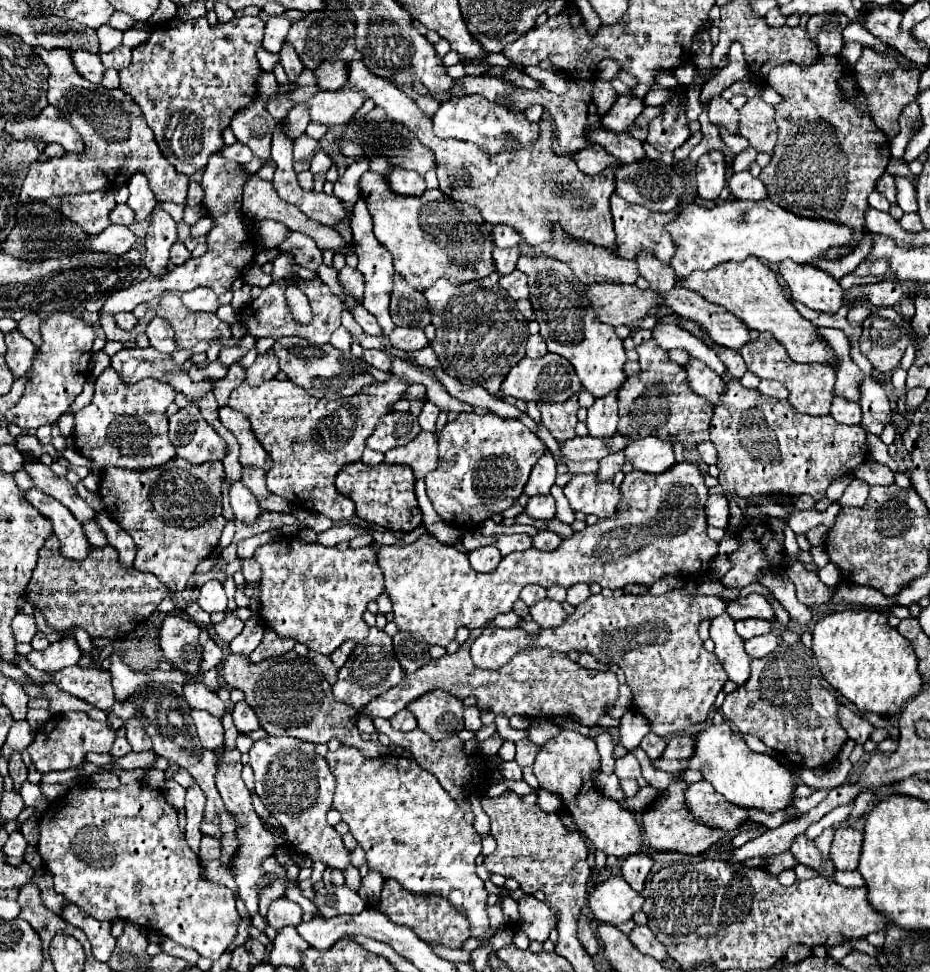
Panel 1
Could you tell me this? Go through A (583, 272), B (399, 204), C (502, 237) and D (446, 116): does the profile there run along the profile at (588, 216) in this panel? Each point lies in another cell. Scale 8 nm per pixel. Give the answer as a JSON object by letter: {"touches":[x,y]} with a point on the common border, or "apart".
{"A":{"touches":[574,240]},"B":{"touches":[467,204]},"C":{"touches":[512,227]},"D":{"touches":[483,148]}}

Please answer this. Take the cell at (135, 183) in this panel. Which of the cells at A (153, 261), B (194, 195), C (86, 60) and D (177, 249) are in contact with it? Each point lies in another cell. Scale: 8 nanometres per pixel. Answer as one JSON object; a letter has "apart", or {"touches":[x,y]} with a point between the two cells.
{"A":{"touches":[152,210]},"B":"apart","C":"apart","D":"apart"}

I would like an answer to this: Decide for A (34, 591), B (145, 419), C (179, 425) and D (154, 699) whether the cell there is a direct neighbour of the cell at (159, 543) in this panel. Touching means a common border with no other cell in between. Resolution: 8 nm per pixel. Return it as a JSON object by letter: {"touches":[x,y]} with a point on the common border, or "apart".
{"A":{"touches":[155,576]},"B":{"touches":[137,469]},"C":{"touches":[197,464]},"D":"apart"}

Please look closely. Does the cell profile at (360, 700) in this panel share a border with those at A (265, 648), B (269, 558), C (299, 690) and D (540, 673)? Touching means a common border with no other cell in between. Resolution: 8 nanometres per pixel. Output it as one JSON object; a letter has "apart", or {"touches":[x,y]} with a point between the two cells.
{"A":"apart","B":{"touches":[365,637]},"C":{"touches":[342,700]},"D":{"touches":[386,690]}}

